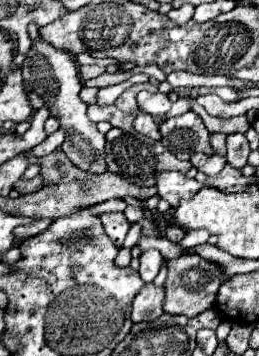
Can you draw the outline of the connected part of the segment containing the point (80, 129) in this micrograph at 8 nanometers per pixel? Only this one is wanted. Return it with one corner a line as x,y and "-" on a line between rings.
37,37
31,41
31,49
25,55
21,73
23,73
23,85
35,91
43,99
43,107
49,109
51,117
55,117
59,121
59,127
65,131
65,141
61,149
73,161
73,165
91,173
107,171
105,153
103,153
105,135
97,131
95,123
91,123
85,113
87,105
79,97
79,91
83,85
81,85
81,77
79,77
73,55
67,53
65,49
55,49
53,45
47,45
47,41

